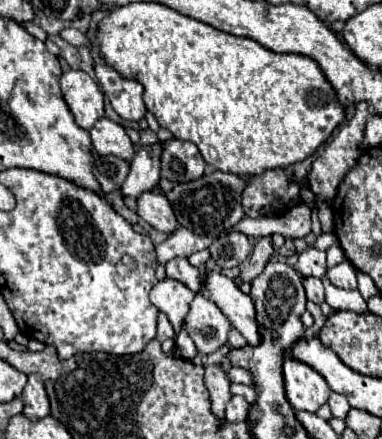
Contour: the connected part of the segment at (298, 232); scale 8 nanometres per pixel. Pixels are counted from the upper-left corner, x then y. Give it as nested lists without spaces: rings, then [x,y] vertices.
[[[297,204],[293,208],[289,208],[283,216],[263,216],[263,218],[243,218],[235,228],[229,228],[225,232],[231,230],[241,230],[247,236],[253,238],[261,238],[261,236],[271,236],[271,234],[281,234],[281,236],[289,236],[289,238],[303,238],[311,232],[311,210],[307,204]]]

